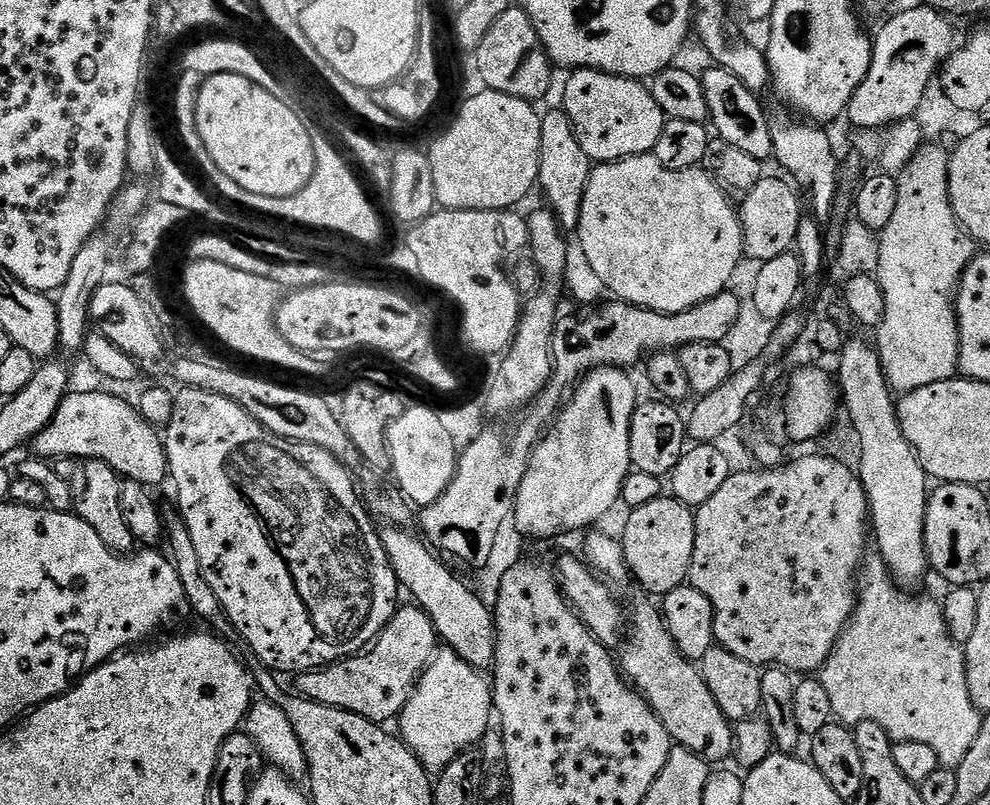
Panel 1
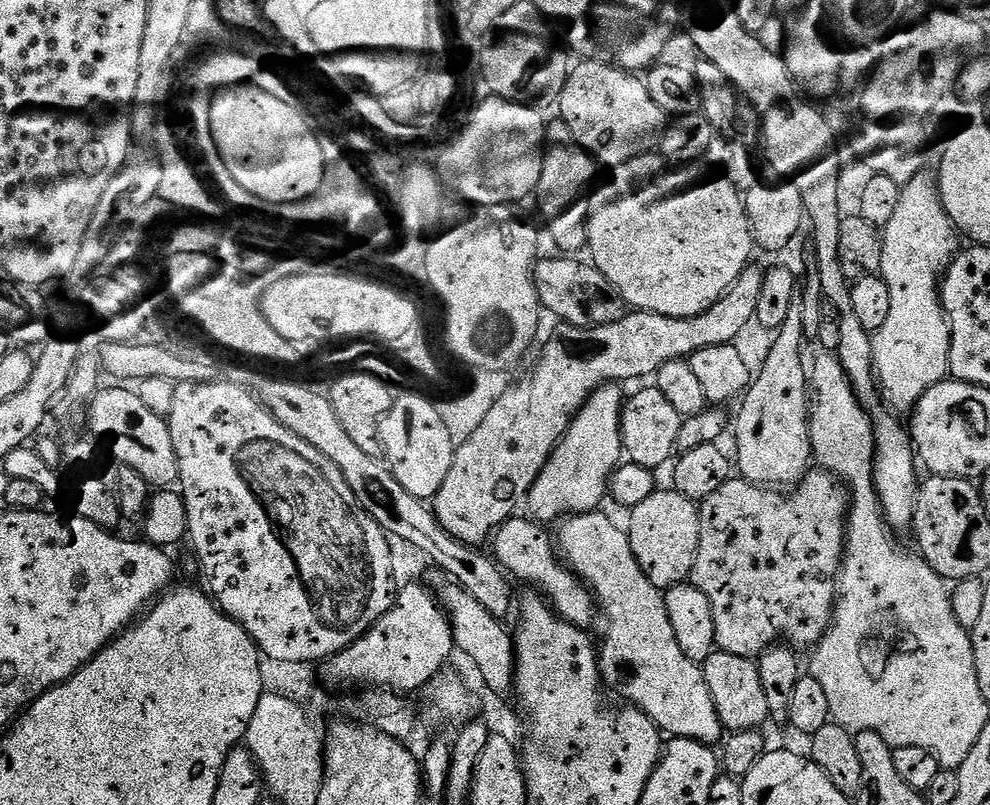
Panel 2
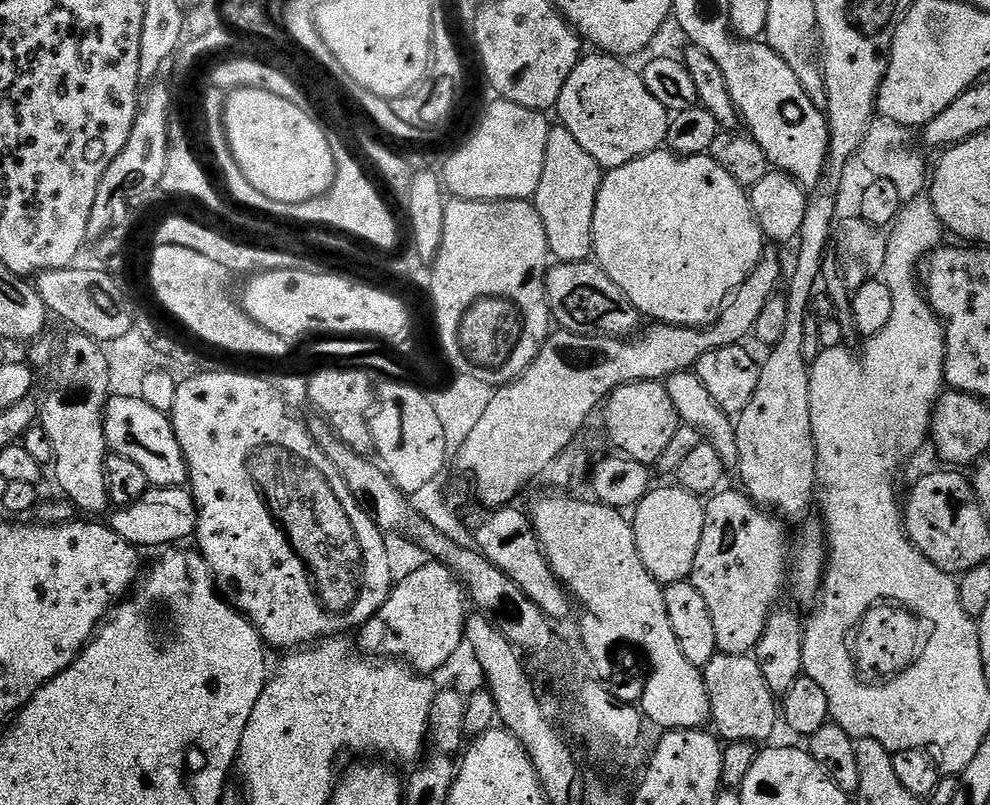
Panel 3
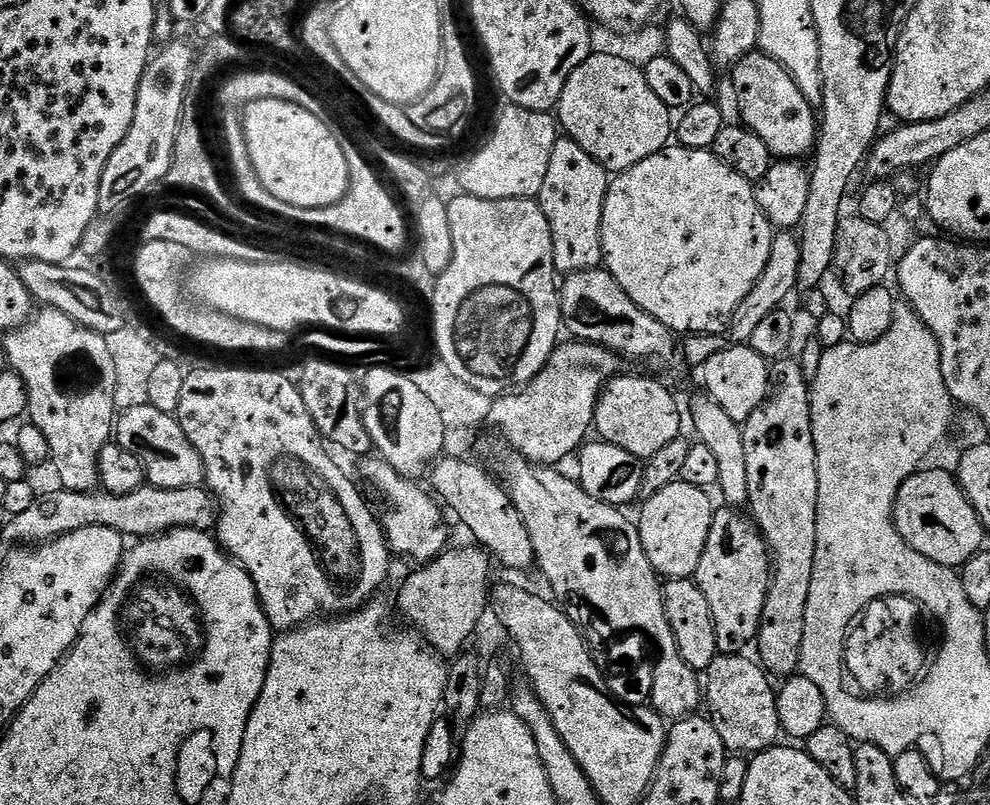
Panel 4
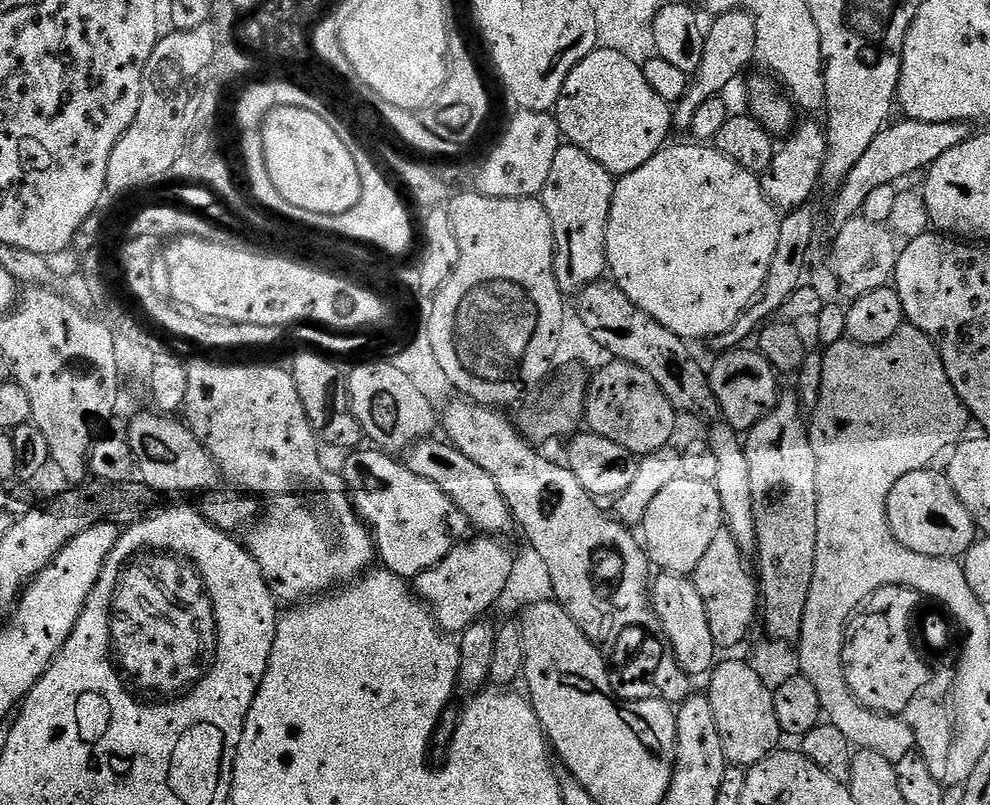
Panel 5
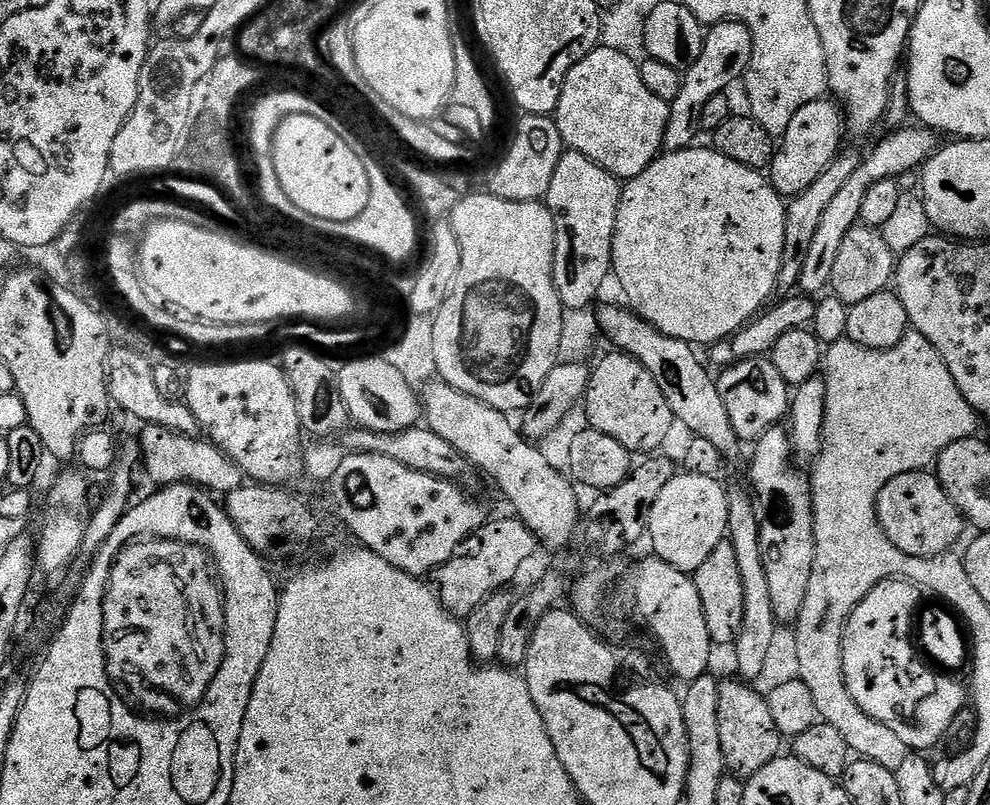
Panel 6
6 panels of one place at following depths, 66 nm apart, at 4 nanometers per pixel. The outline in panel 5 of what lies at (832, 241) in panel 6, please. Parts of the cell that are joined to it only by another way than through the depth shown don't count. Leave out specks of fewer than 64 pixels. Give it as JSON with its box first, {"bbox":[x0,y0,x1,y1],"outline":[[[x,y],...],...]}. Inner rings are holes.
{"bbox":[832,118,970,225],"outline":[[[900,118],[895,122],[889,123],[870,142],[866,154],[862,154],[862,159],[850,170],[850,174],[845,178],[844,184],[835,193],[836,205],[832,208],[833,225],[844,224],[850,218],[854,218],[864,207],[866,198],[878,190],[878,186],[887,184],[899,185],[900,180],[907,176],[912,176],[915,172],[923,173],[931,168],[946,150],[954,150],[962,142],[966,142],[970,135],[969,125],[961,122],[918,122],[907,118]],[[897,123],[897,124],[896,124]]]}

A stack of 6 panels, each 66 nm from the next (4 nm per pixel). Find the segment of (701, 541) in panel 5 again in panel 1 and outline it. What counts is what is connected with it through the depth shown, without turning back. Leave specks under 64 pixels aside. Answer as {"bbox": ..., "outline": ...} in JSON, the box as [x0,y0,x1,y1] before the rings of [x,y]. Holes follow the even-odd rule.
{"bbox":[624,498,696,598],"outline":[[[661,498],[654,502],[646,502],[646,506],[638,506],[627,513],[628,521],[624,524],[624,562],[627,571],[632,571],[632,576],[653,597],[662,598],[670,590],[682,586],[688,580],[690,562],[694,558],[694,530],[696,518],[693,509],[687,508],[682,502],[671,498]]]}

